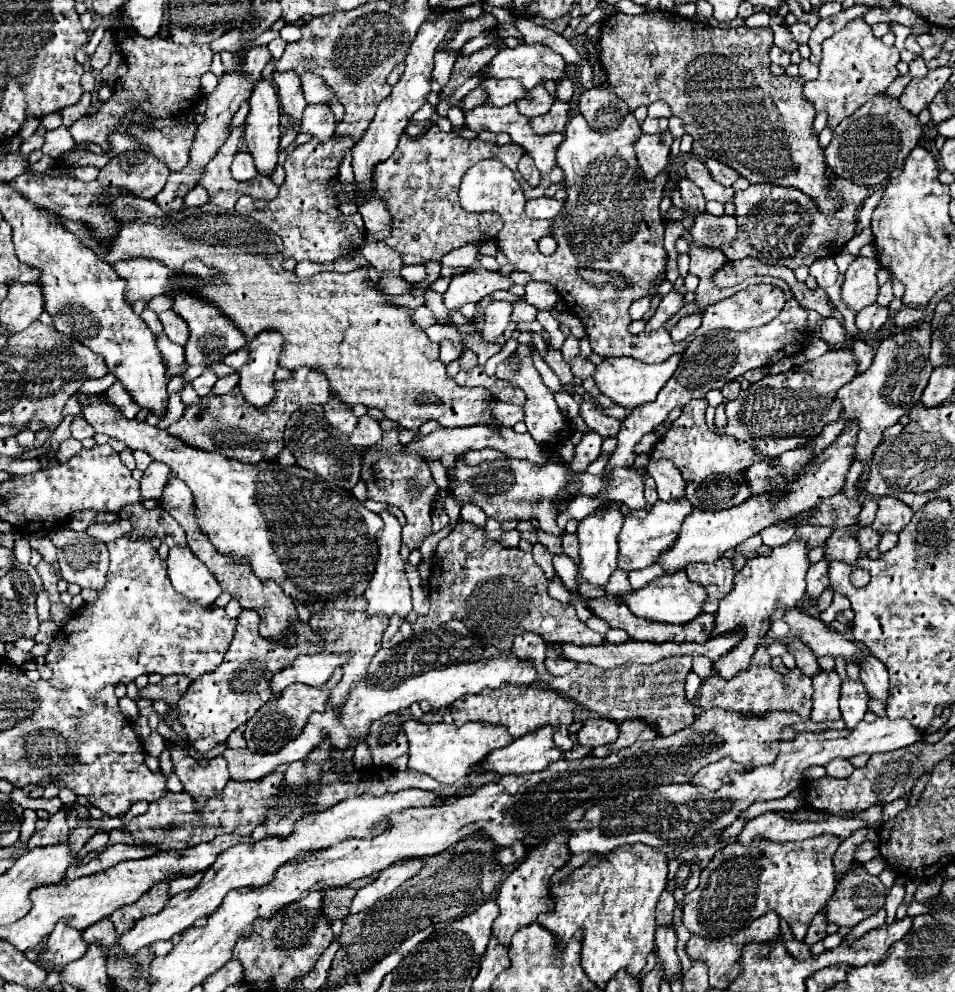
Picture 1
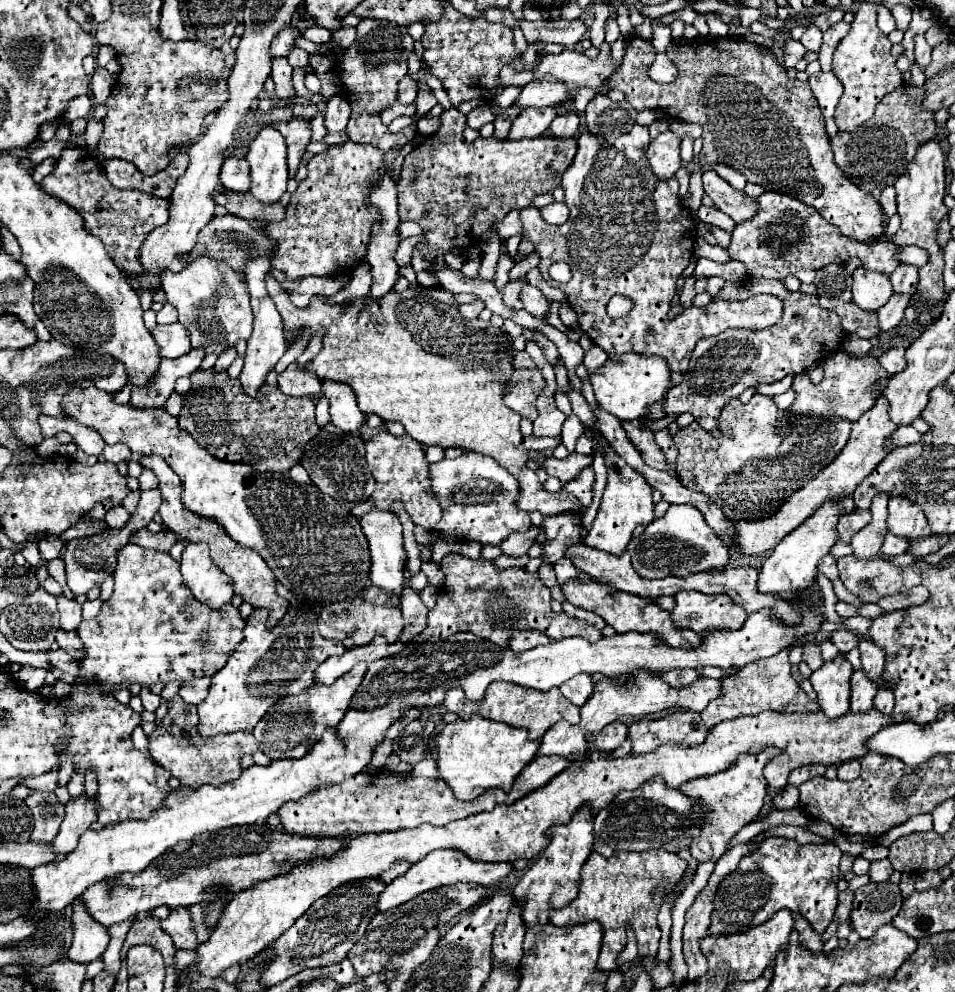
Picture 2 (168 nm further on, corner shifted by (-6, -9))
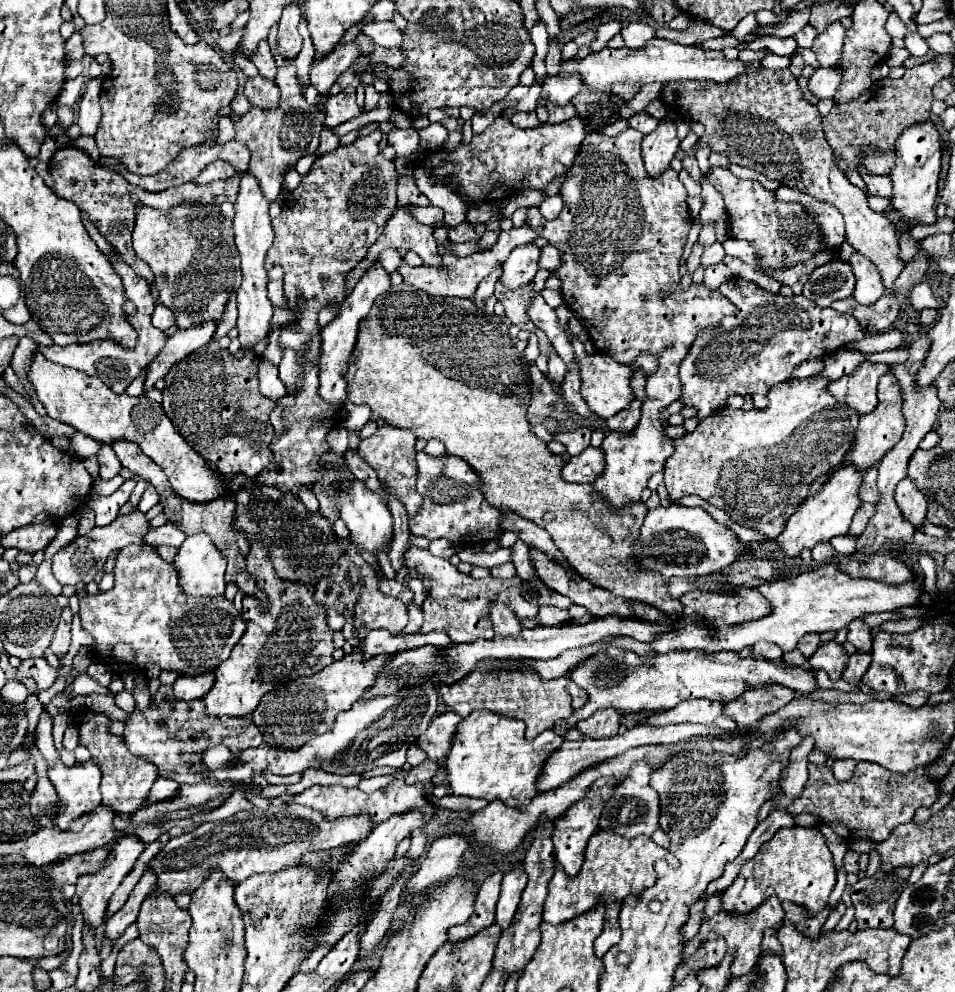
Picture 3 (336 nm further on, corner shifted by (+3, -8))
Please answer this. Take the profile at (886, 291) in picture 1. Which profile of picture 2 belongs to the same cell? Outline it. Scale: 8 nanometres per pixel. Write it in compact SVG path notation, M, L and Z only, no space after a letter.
M898 265L896 271L890 275L894 293L900 295L914 295L916 293L916 281L918 281L918 269L912 265Z

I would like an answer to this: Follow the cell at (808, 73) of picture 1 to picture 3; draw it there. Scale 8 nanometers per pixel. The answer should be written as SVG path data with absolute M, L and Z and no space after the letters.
M819 68L809 80L809 90L821 100L821 98L833 98L839 84L841 84L841 68Z

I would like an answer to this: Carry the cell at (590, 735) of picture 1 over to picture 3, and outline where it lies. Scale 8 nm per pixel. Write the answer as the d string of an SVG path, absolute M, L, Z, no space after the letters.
M607 708L607 710L595 712L585 720L579 720L577 730L589 738L609 738L617 734L619 720L621 720L621 714L613 708Z

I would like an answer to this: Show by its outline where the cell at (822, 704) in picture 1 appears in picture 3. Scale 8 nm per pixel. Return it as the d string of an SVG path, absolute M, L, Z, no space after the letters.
M829 640L825 644L821 644L815 654L811 656L809 664L813 668L821 668L829 674L831 680L839 680L845 666L847 666L847 654L845 654L845 648L841 644L837 644L835 640Z

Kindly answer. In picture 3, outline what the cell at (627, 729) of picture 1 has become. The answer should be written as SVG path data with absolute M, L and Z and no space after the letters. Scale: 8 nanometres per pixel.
M707 698L699 700L685 700L683 704L659 712L651 716L649 720L643 720L639 724L651 724L651 726L667 726L667 724L681 724L681 722L691 722L691 724L709 724L709 726L719 726L723 730L735 730L737 724L729 716L723 714L723 704L725 702L711 702Z

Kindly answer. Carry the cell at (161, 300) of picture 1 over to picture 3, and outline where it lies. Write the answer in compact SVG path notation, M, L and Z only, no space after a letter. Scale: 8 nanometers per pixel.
M157 304L155 312L153 312L153 326L165 332L165 330L169 330L173 324L175 324L175 316L173 316L173 312L171 312L167 306Z

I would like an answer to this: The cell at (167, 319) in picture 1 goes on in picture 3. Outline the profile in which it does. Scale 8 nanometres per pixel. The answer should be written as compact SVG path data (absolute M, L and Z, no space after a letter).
M115 248L113 250L113 256L109 258L111 266L115 268L115 272L121 276L123 280L123 286L125 286L125 296L127 300L131 300L137 308L135 314L127 316L129 324L137 330L137 346L135 348L125 348L121 346L119 342L115 342L113 338L103 338L103 340L95 340L95 342L89 342L89 344L71 344L71 346L41 346L41 354L59 364L59 366L67 366L67 368L77 368L81 372L87 372L89 376L99 376L113 392L117 394L123 394L127 390L127 386L141 374L141 370L151 362L155 360L155 356L159 356L159 352L163 350L163 346L167 344L167 338L163 332L159 332L157 328L153 328L151 324L151 314L155 310L155 298L151 296L151 290L149 290L149 284L145 278L141 278L139 274L135 274L135 270L131 266L127 266L123 262L123 258L119 256L119 252Z

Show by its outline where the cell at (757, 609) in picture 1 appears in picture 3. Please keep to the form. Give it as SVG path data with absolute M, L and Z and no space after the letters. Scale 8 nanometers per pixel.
M845 464L829 476L829 480L821 486L821 490L815 492L815 496L803 500L799 510L787 520L783 534L777 538L777 542L783 544L785 554L789 558L795 558L801 554L803 548L813 548L817 542L829 542L833 536L847 534L851 520L857 508L861 506L861 498L859 498L861 482L863 482L863 470L857 470L855 464Z

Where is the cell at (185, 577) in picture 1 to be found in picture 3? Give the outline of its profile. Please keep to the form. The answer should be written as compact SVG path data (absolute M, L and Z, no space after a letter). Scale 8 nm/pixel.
M205 534L187 536L175 556L181 588L191 596L219 596L225 592L227 560Z

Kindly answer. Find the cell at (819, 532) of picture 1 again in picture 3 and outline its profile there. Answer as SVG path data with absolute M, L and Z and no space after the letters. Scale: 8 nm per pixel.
M861 504L861 508L857 510L857 514L855 514L855 518L853 518L853 524L851 524L851 528L849 528L849 534L853 534L853 536L859 536L863 530L865 530L865 526L867 526L867 522L869 522L869 518L873 516L873 512L875 512L875 506L873 504Z

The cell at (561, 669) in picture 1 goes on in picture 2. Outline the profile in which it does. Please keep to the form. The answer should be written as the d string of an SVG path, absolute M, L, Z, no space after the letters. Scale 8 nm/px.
M576 675L560 687L560 691L578 707L582 707L588 701L588 697L592 695L592 689L594 689L594 685L588 675Z

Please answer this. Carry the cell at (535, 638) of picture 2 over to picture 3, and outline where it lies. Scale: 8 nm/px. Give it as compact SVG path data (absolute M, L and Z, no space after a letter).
M495 602L491 606L491 614L489 614L491 622L493 622L493 630L495 634L501 636L513 636L515 632L521 632L521 624L517 622L517 616L513 614L511 608L507 608L501 602Z

